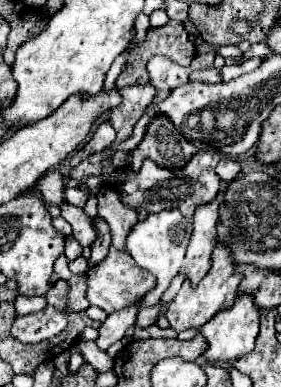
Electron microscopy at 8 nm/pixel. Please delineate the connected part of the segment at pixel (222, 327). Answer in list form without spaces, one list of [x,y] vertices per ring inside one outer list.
[[[245,292],[245,294],[237,296],[233,308],[221,310],[221,314],[215,314],[215,316],[201,328],[201,334],[207,338],[209,348],[207,348],[207,352],[205,352],[201,358],[195,360],[197,364],[207,364],[209,360],[221,360],[221,362],[225,362],[225,364],[231,364],[235,358],[251,352],[253,346],[255,346],[257,334],[259,334],[259,306],[255,306],[253,294],[247,294],[247,292]]]

